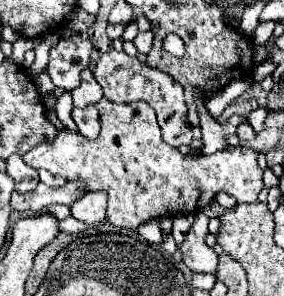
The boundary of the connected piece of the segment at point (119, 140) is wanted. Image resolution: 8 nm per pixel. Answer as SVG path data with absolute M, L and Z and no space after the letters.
M101 98L97 108L101 132L95 140L63 128L57 132L55 142L35 146L23 160L65 180L81 180L87 192L105 190L109 194L107 218L113 226L135 230L151 218L199 212L213 200L215 192L227 192L237 202L257 202L257 194L263 190L263 170L257 164L253 148L227 146L211 156L181 154L163 142L155 112L147 102L113 104Z

